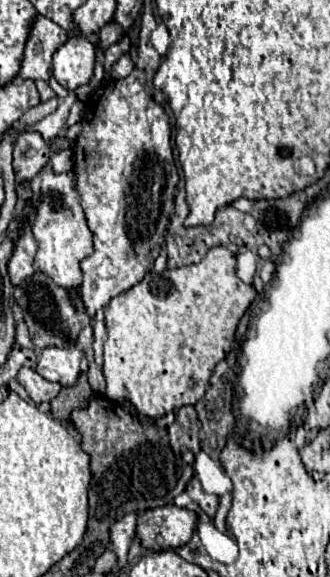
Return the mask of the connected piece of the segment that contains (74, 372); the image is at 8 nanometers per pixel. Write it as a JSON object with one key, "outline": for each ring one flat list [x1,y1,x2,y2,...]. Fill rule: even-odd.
{"outline":[[48,346,40,352,36,372,50,382,72,386,80,374,80,360,84,352,78,348,56,348]]}

